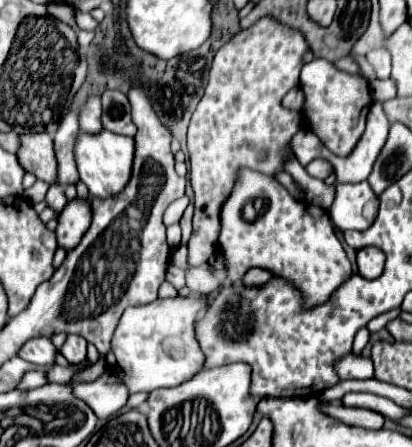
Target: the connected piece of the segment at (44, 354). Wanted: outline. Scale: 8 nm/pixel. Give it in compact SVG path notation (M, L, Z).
M35 337L29 339L21 349L19 349L19 357L27 363L33 363L37 367L49 367L55 363L55 345L51 343L49 337Z

